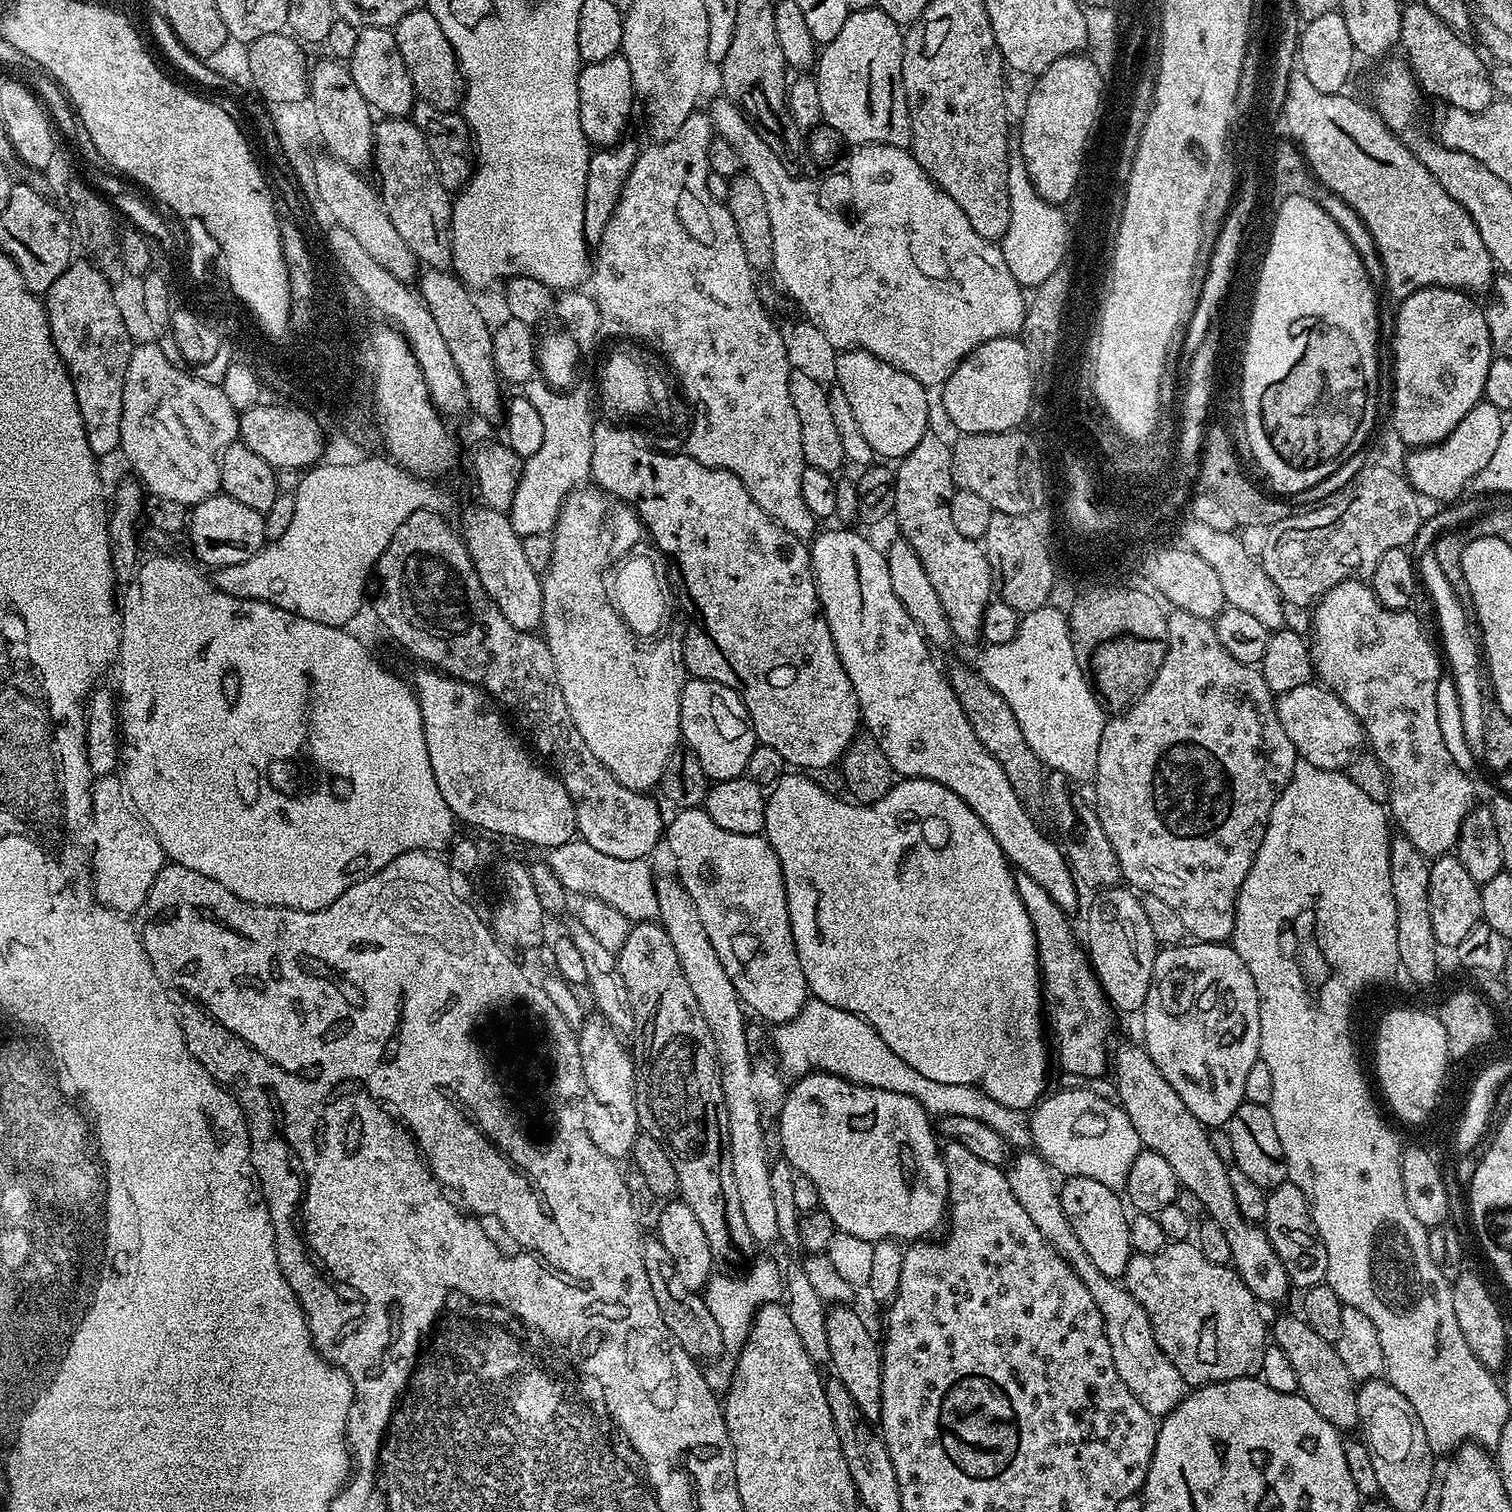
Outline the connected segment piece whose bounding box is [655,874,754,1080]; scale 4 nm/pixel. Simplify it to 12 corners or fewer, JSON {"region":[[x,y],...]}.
{"region":[[679,879],[655,881],[682,974],[732,1076],[754,1074],[746,1012]]}

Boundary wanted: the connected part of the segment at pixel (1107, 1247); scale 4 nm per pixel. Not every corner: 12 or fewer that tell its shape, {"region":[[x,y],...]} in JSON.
{"region":[[1070,1176],[1062,1210],[1098,1270],[1123,1277],[1134,1253],[1117,1189]]}

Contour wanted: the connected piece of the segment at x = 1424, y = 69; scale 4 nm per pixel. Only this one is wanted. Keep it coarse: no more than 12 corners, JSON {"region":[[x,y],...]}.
{"region":[[1422,2],[1399,43],[1425,93],[1450,108],[1494,102],[1489,69]]}

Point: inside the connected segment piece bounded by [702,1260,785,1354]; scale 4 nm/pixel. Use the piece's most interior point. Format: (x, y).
(733, 1300)

